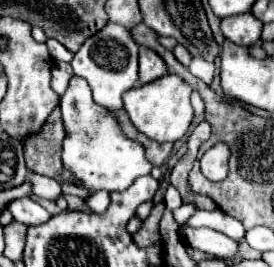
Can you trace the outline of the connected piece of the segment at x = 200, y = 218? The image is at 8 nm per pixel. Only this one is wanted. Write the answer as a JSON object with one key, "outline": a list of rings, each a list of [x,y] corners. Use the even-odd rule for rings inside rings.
{"outline":[[[202,209],[202,211],[198,211],[186,225],[190,225],[190,227],[210,227],[210,229],[216,229],[216,231],[228,235],[228,237],[234,239],[234,241],[242,239],[244,233],[246,233],[244,227],[242,227],[234,217],[226,215],[226,213],[220,211],[220,209],[212,209],[212,211]]]}

